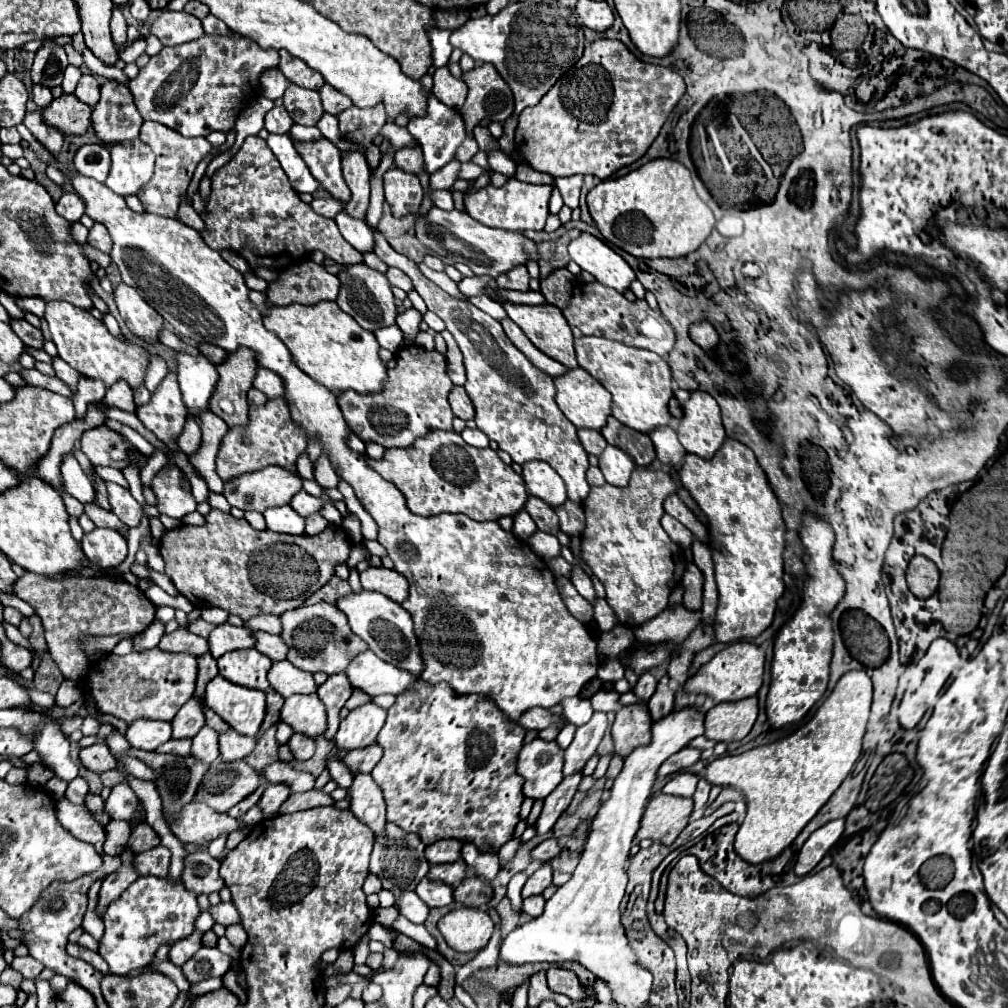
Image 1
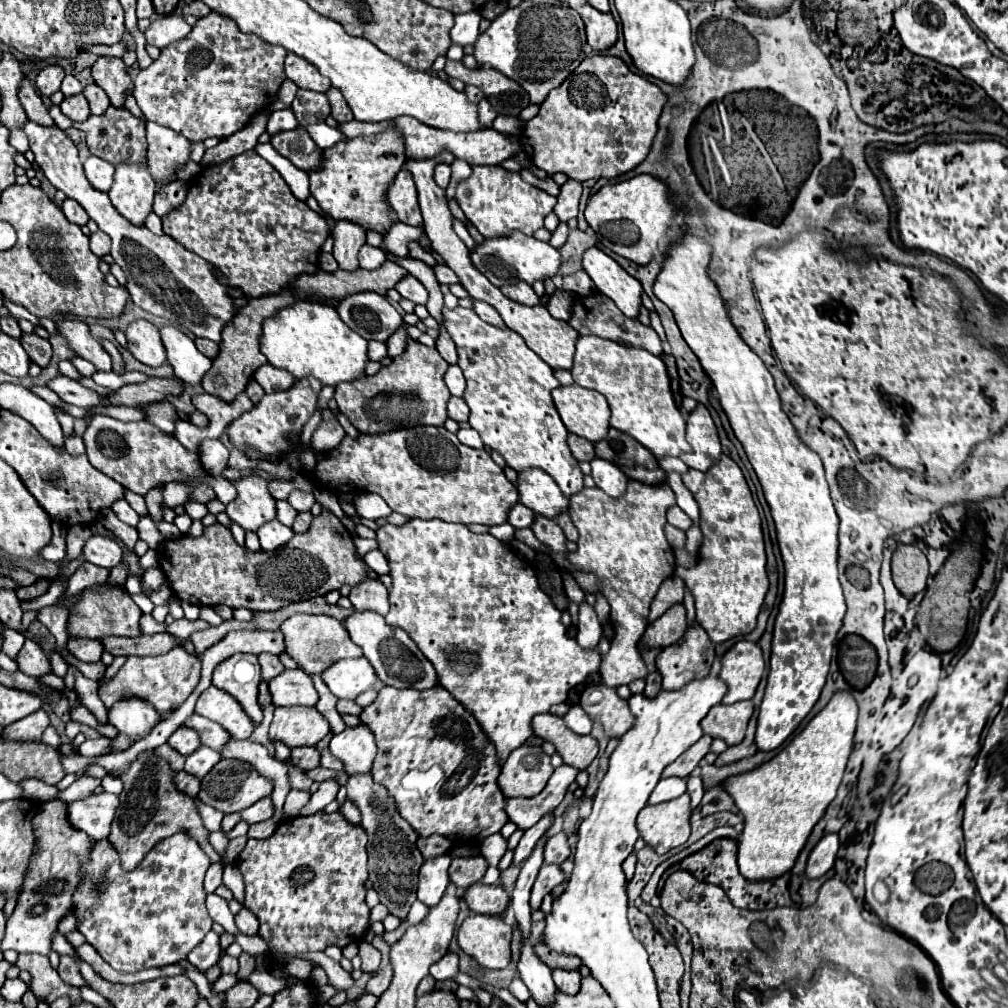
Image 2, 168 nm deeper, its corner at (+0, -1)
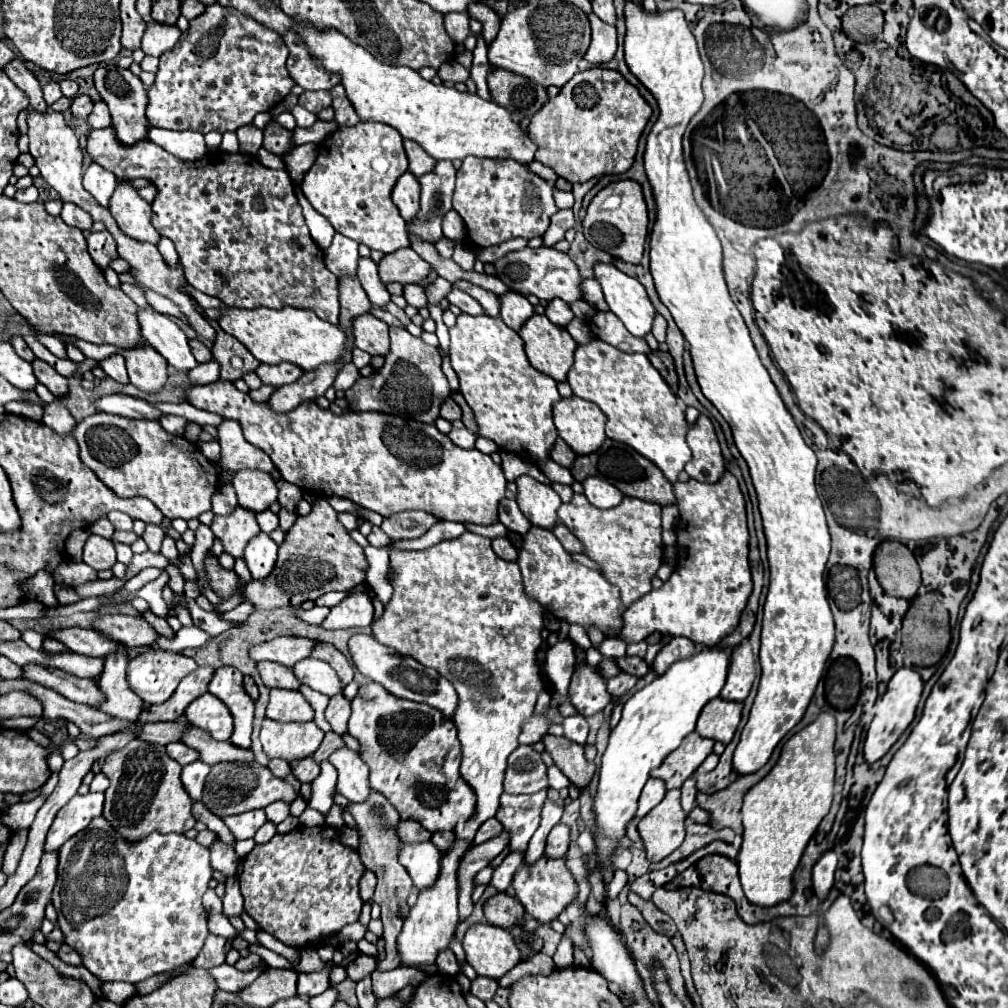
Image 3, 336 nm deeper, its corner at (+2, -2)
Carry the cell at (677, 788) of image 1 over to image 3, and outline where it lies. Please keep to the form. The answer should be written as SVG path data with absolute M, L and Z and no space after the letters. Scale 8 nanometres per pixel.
M649 779L647 785L643 787L643 793L639 797L639 809L635 813L635 819L641 819L647 815L647 811L651 811L657 803L661 803L663 795L665 795L665 785L661 779Z

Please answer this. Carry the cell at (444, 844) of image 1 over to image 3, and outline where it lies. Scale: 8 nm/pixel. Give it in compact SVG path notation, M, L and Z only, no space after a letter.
M401 821L397 827L399 839L405 843L421 843L421 841L429 841L431 833L427 833L427 829L423 829L417 821Z

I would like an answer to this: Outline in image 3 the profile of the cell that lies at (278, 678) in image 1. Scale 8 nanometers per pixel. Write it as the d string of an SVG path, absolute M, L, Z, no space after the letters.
M271 689L271 699L267 705L265 717L281 723L313 721L313 709L299 691Z

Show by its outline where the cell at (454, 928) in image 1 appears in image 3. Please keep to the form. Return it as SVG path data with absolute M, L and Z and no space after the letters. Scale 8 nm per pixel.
M485 923L469 927L463 937L463 949L467 963L477 971L477 975L491 979L501 979L521 961L511 931Z

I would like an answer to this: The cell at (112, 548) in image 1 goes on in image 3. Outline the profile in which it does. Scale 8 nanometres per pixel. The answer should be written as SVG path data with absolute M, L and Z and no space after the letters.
M89 535L83 547L83 563L93 567L95 571L111 569L115 565L115 547L111 539L103 539L99 535Z

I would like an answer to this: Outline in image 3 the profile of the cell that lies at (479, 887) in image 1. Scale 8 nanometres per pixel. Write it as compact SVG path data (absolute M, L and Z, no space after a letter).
M507 893L493 895L485 903L483 911L485 911L487 921L491 925L495 925L495 927L501 927L501 929L511 929L511 927L519 925L523 921L523 917L525 917L523 905L515 897L507 895Z

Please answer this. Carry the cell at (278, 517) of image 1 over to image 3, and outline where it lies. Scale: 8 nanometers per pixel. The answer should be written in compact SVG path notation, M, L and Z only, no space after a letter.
M259 533L255 539L249 541L245 549L245 563L251 573L251 579L261 581L263 577L267 577L275 567L275 559L277 545L269 539L267 533Z

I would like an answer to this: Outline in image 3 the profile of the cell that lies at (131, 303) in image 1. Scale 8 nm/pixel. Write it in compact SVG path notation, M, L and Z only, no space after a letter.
M143 343L139 349L121 351L125 357L129 381L145 391L145 393L159 393L161 387L167 383L167 361L151 349L151 345Z

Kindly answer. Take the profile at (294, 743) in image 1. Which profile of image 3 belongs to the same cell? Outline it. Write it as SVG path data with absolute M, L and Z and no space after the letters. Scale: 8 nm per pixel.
M307 757L307 759L293 761L291 763L291 771L301 783L313 783L315 777L319 775L319 765L315 763L313 757Z

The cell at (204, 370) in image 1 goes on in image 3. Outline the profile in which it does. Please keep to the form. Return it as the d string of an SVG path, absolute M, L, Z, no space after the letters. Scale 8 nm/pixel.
M153 307L137 309L137 321L143 339L157 353L161 353L169 365L181 371L191 371L193 367L197 367L197 361L187 343L187 335L175 321L171 321L163 313L157 313Z

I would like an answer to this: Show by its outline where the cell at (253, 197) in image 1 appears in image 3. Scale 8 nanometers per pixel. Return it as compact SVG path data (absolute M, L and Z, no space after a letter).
M113 127L93 129L89 133L87 151L95 163L111 171L117 179L143 177L157 187L155 201L151 203L153 227L175 243L189 285L221 299L227 307L301 307L315 311L333 325L339 323L339 279L325 267L325 255L309 235L287 171L267 169L249 153L227 153L217 149L197 161L183 161L151 141L125 147L117 141Z

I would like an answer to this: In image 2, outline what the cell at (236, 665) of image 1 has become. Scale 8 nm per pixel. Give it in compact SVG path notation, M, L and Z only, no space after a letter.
M245 654L231 656L229 660L221 662L213 672L213 684L229 692L233 698L237 698L239 704L245 708L245 712L253 716L255 724L263 720L263 710L257 702L261 680L263 678L257 656L245 656Z

